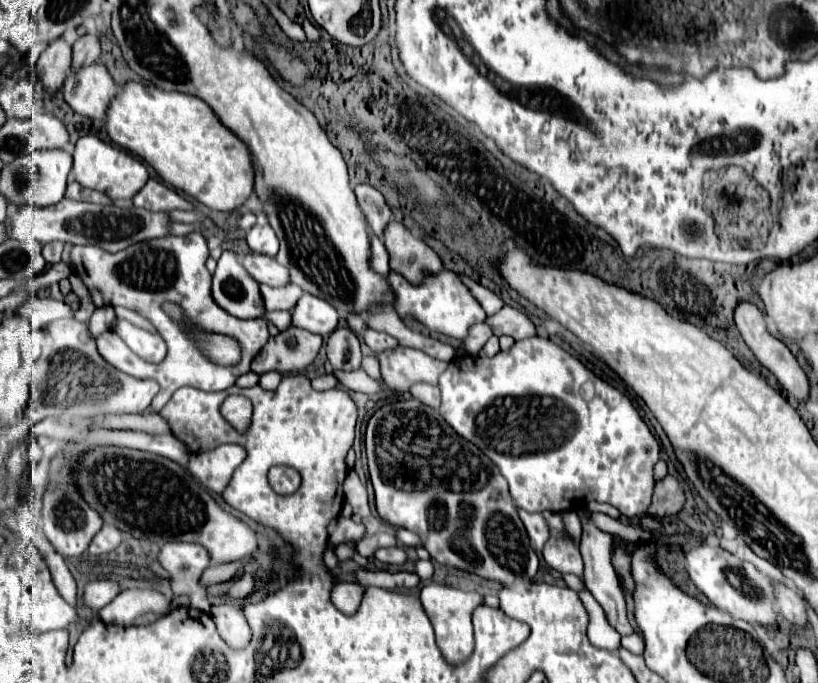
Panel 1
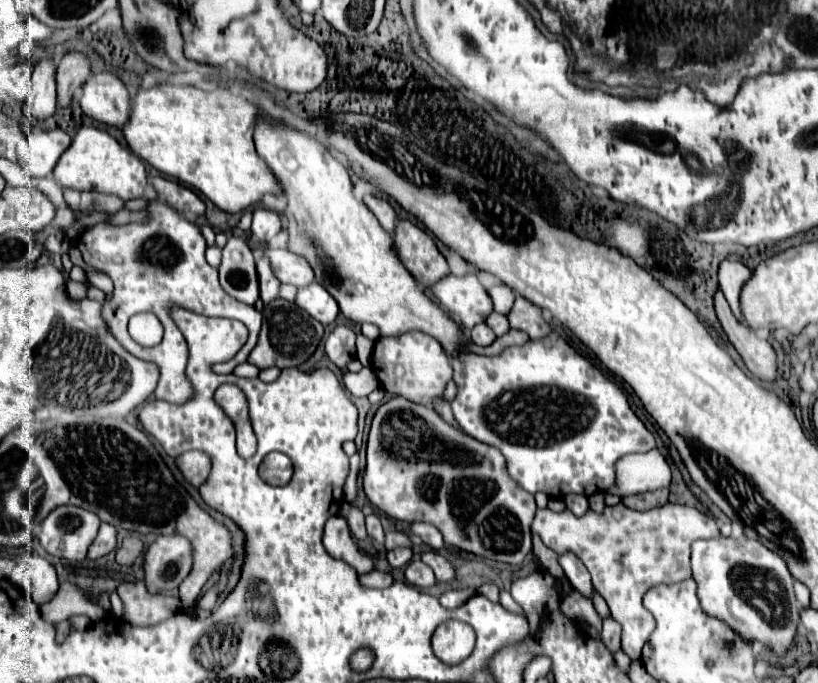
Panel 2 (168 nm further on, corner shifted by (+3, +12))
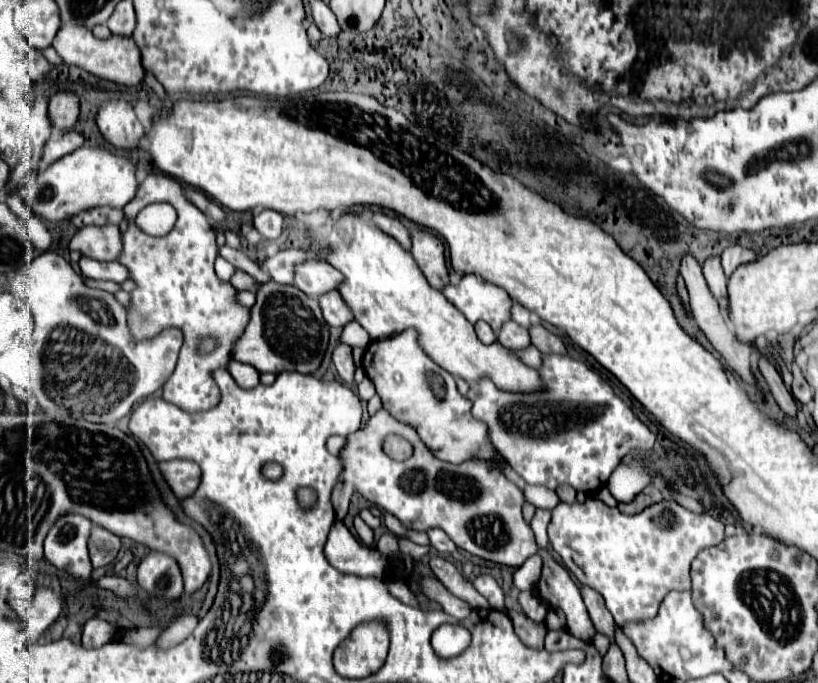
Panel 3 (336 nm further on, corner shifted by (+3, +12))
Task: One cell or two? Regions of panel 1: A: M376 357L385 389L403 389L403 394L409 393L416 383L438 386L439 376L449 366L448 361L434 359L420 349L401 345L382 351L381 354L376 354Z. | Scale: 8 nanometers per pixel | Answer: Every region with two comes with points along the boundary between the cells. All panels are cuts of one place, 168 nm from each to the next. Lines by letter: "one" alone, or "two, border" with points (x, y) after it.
A: one

